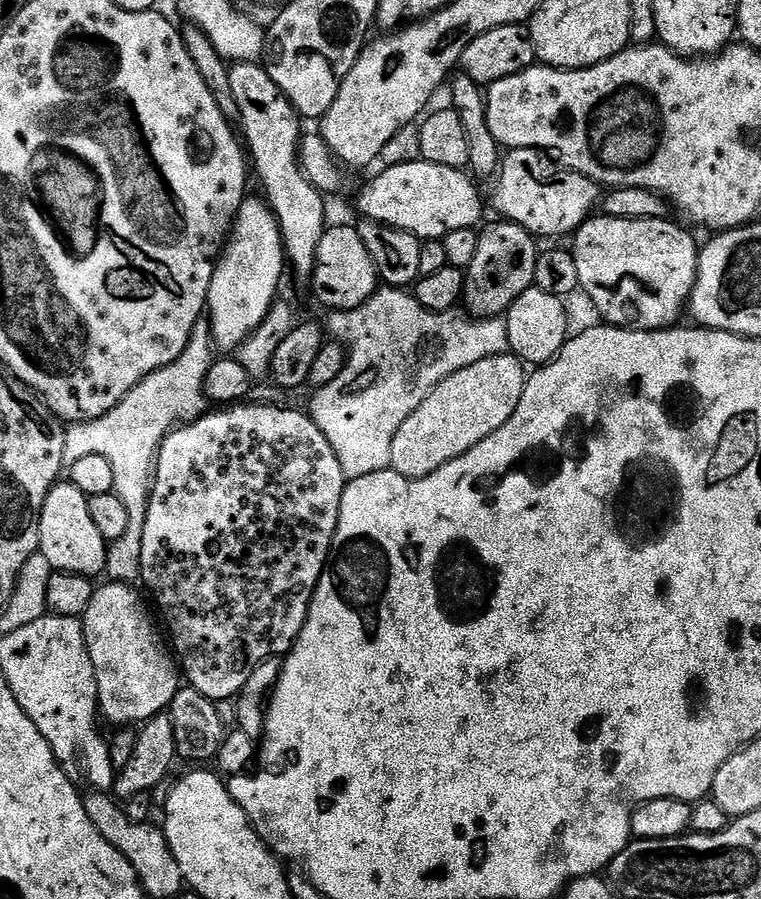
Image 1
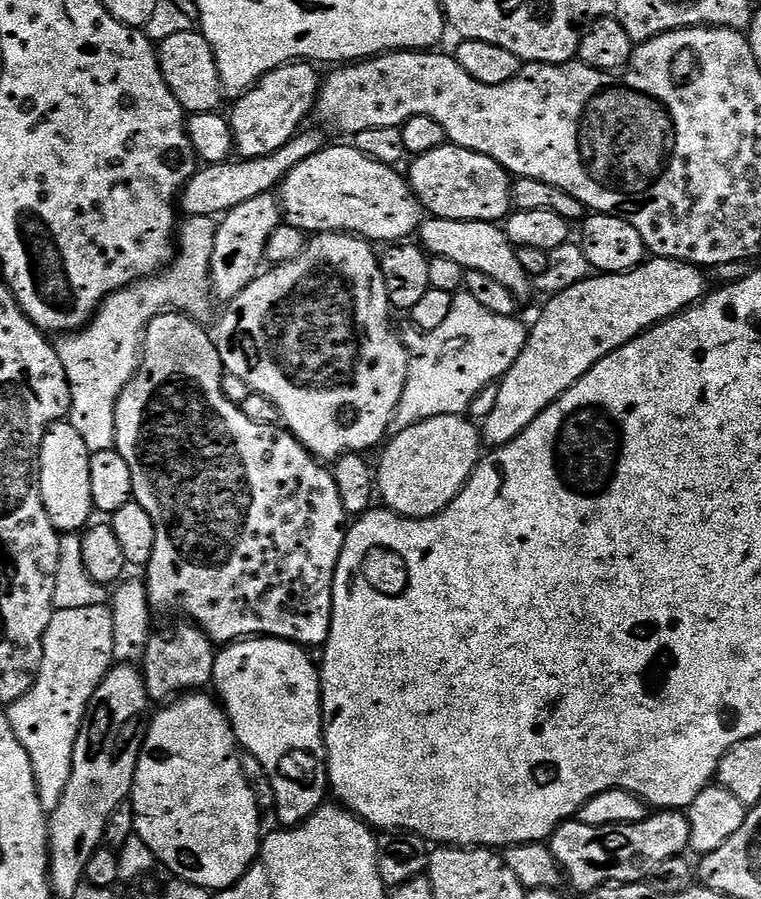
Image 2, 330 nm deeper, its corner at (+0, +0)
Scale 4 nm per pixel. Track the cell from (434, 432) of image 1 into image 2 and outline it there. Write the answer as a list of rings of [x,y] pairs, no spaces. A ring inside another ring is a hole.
[[[464,414],[426,418],[395,433],[383,445],[382,451],[380,469],[378,466],[374,475],[379,499],[384,499],[381,500],[383,507],[400,516],[421,520],[438,515],[458,498],[481,458],[482,432]]]

